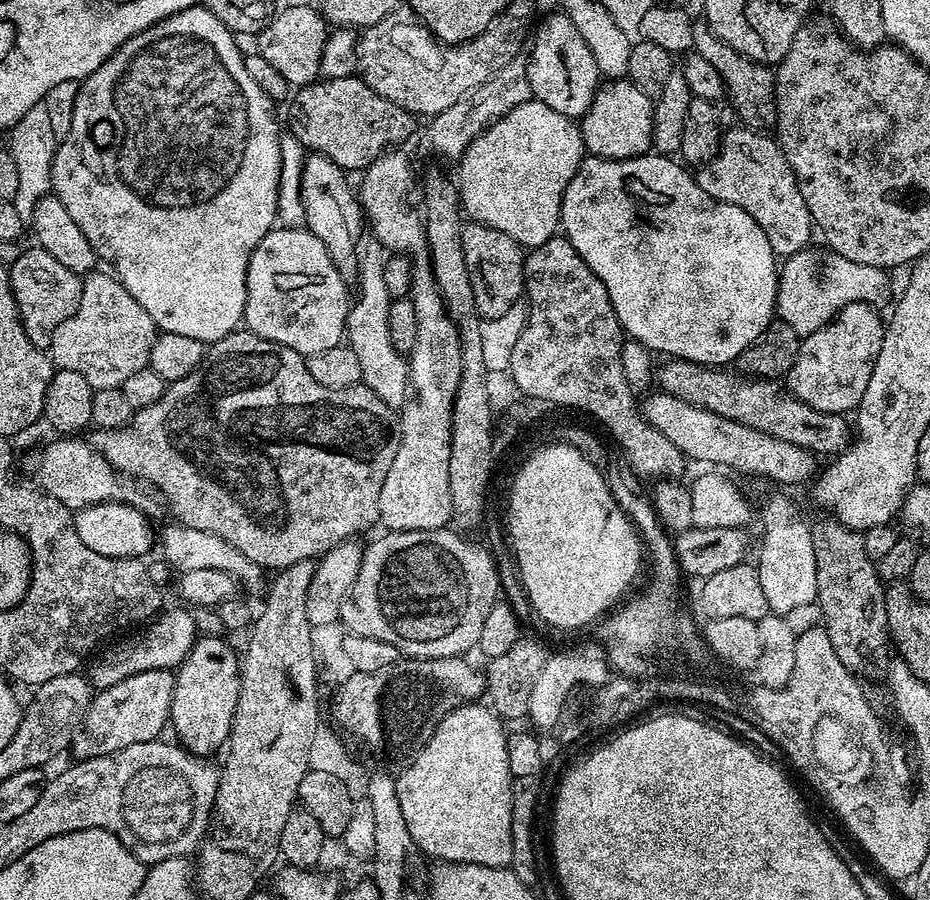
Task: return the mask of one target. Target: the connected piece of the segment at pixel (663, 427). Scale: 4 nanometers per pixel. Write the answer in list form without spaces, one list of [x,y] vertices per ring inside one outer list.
[[[656,390],[645,395],[642,411],[646,422],[650,422],[658,434],[666,434],[666,438],[670,438],[670,442],[674,442],[674,446],[678,446],[680,453],[689,461],[721,464],[724,468],[733,468],[748,476],[761,476],[776,484],[800,484],[803,480],[811,481],[817,475],[817,457],[802,450],[802,446],[794,446],[794,442],[784,442],[782,438],[774,438],[770,434],[762,434],[762,430],[754,430],[742,422],[731,421],[721,414],[691,405],[670,393]]]

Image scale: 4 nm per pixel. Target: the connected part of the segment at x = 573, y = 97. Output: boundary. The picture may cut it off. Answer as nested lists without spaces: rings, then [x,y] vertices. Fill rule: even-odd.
[[[555,15],[546,17],[541,24],[539,21],[530,44],[532,57],[527,57],[526,63],[532,95],[550,106],[550,110],[558,110],[558,114],[582,118],[588,113],[602,77],[598,62],[594,62],[594,54],[590,54],[590,46],[586,46],[582,34],[578,34],[578,26],[574,26],[569,16]]]

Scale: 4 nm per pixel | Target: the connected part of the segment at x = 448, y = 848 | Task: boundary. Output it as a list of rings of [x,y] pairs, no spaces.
[[[473,702],[463,704],[461,708],[454,709],[434,730],[434,734],[422,746],[420,753],[408,761],[401,776],[395,777],[398,790],[398,803],[402,806],[402,818],[406,818],[406,830],[410,830],[410,838],[417,849],[420,848],[428,856],[433,856],[433,861],[447,862],[449,864],[477,864],[491,868],[506,868],[512,863],[512,779],[510,778],[510,762],[508,761],[508,738],[505,725],[501,717],[497,716],[491,707],[483,703]]]

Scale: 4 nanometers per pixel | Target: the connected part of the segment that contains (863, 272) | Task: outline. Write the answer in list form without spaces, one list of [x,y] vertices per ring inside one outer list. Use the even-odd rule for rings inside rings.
[[[805,250],[794,254],[793,256],[787,257],[783,261],[782,267],[779,269],[779,284],[777,286],[776,296],[776,309],[775,315],[786,322],[786,326],[790,326],[799,334],[802,338],[814,334],[814,330],[821,328],[823,324],[829,324],[831,320],[834,320],[837,314],[843,310],[846,306],[850,306],[856,302],[862,302],[863,304],[870,304],[873,306],[880,306],[880,303],[888,296],[888,276],[889,273],[882,268],[875,268],[874,266],[862,266],[862,262],[850,262],[850,258],[842,258],[838,253],[828,250],[825,251],[824,261],[821,262],[818,257],[812,253],[812,250]]]

